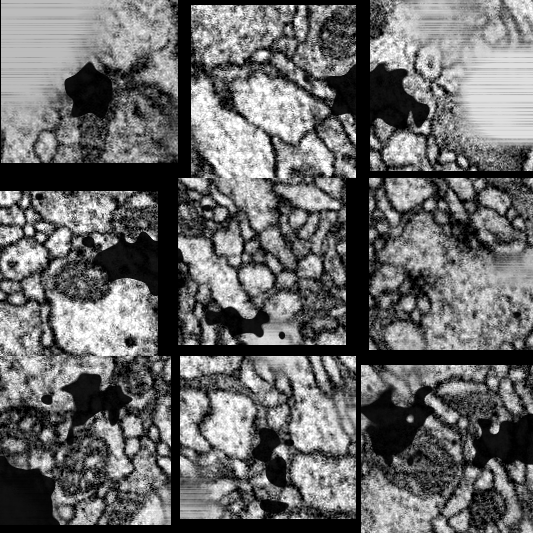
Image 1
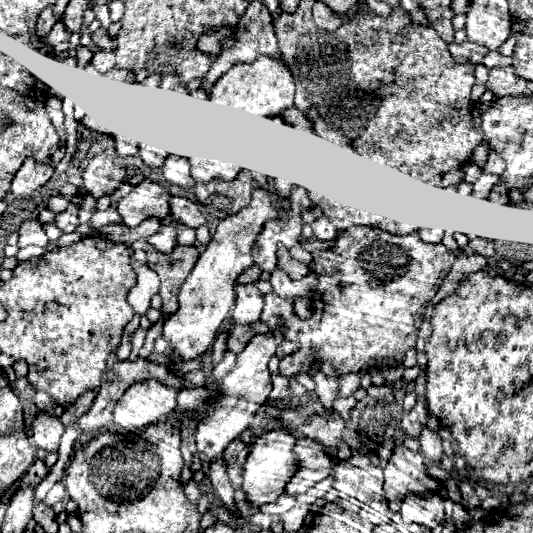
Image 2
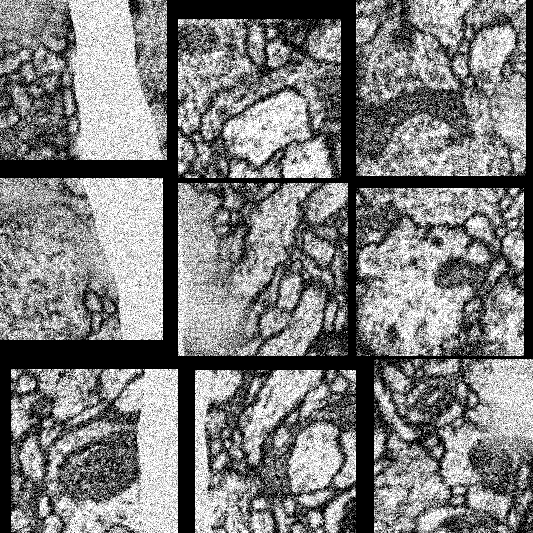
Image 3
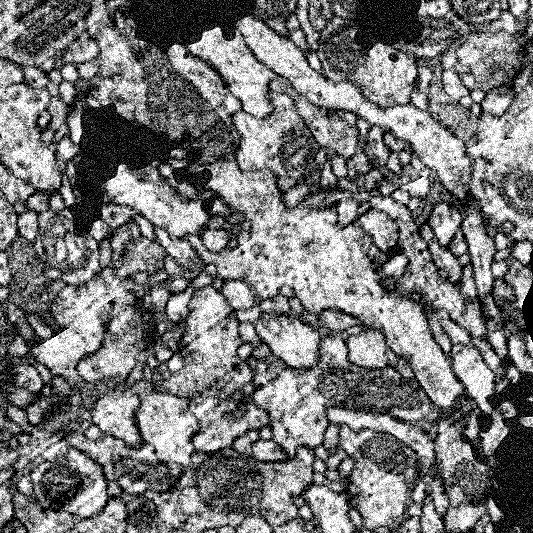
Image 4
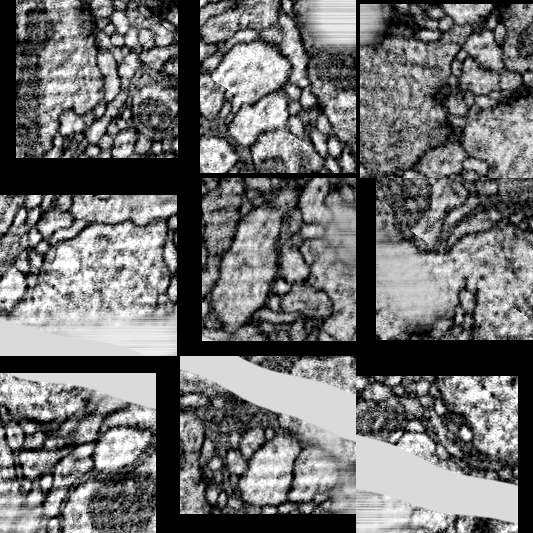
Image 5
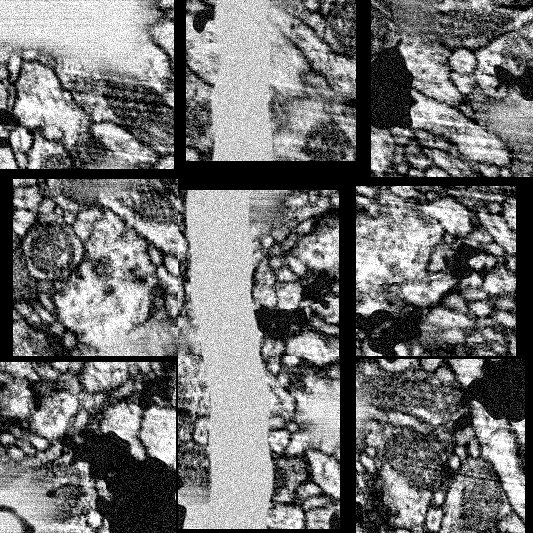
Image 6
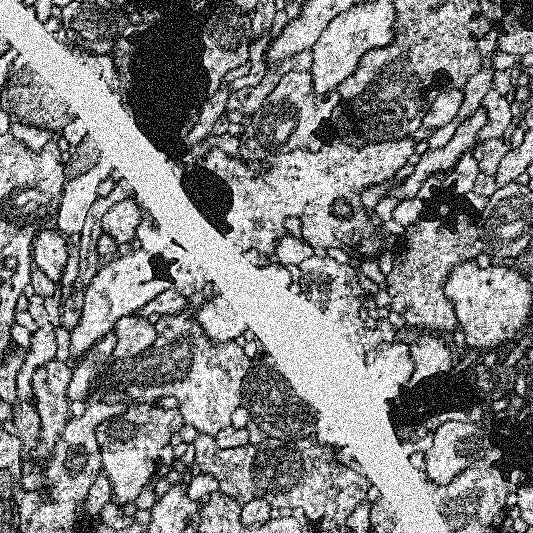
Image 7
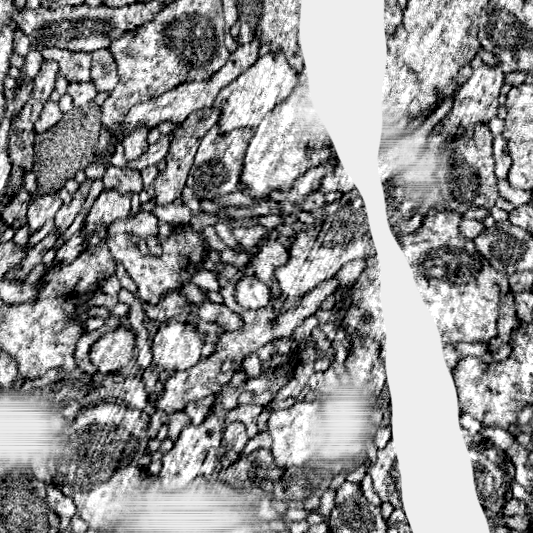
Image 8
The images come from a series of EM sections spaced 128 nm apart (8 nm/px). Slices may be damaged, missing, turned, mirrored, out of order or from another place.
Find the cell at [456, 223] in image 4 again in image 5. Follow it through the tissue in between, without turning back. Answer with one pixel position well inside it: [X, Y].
[49, 224]

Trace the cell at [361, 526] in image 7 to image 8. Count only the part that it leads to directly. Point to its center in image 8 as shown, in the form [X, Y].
[354, 519]

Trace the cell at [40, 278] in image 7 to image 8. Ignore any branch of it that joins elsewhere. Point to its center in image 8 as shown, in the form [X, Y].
[14, 207]

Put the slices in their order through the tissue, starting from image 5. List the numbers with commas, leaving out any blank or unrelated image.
5, 2, 3, 1, 8, 6, 4, 7

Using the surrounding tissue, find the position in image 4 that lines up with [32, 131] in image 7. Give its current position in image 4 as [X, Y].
[501, 92]

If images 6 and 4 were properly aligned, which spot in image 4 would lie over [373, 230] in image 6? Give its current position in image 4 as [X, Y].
[317, 236]

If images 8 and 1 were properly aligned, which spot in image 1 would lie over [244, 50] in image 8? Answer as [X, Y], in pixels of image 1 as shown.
[278, 51]

